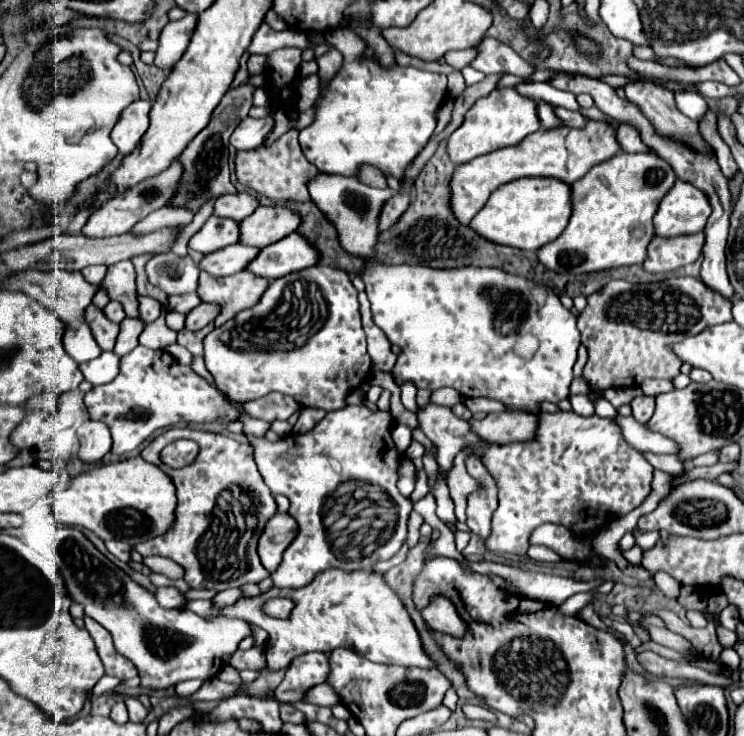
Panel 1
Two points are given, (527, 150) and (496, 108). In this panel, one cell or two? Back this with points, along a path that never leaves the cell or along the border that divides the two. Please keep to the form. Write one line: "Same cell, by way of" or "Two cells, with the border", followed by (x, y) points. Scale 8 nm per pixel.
Two cells, with the border (458, 165), (466, 164), (475, 158), (509, 146), (516, 146), (529, 134), (533, 134), (533, 132), (541, 129)

